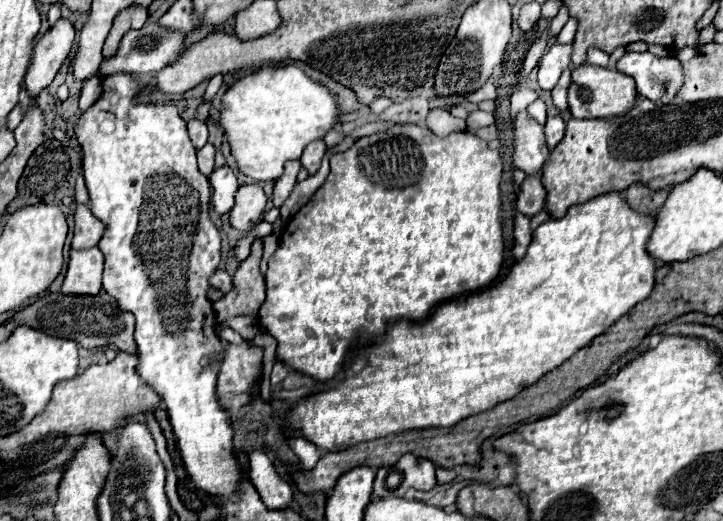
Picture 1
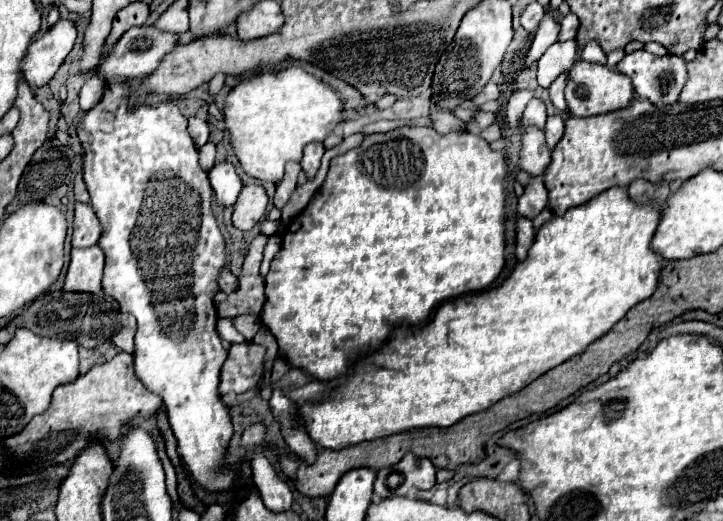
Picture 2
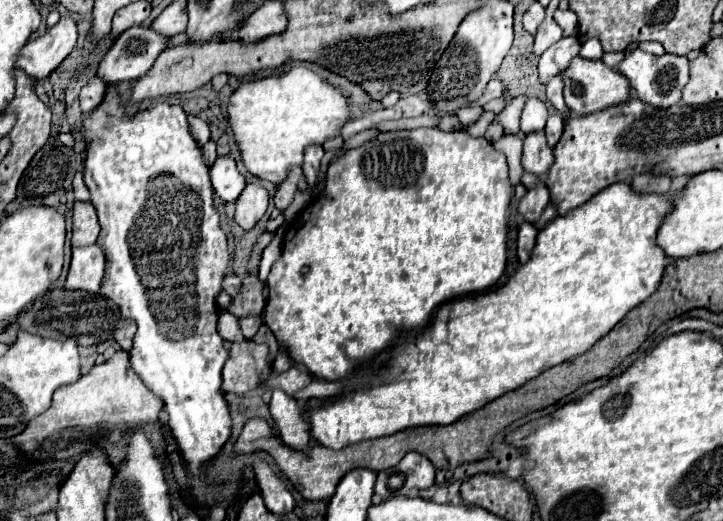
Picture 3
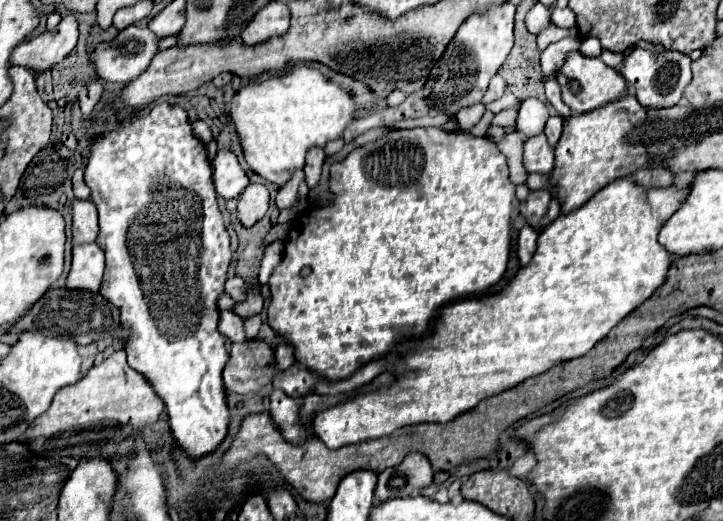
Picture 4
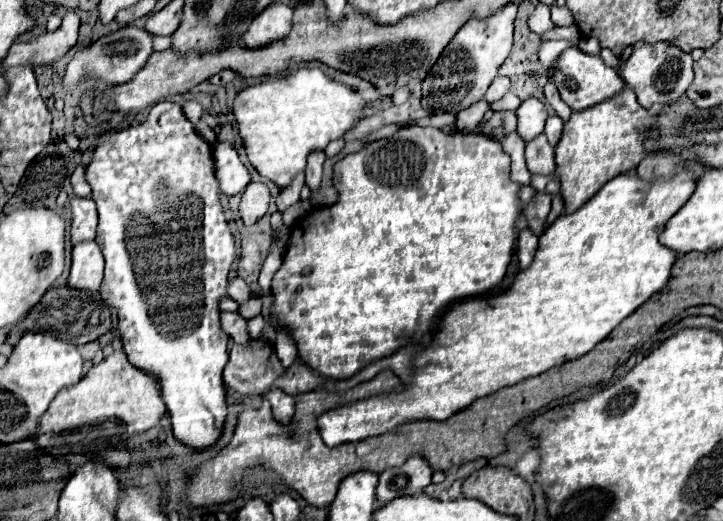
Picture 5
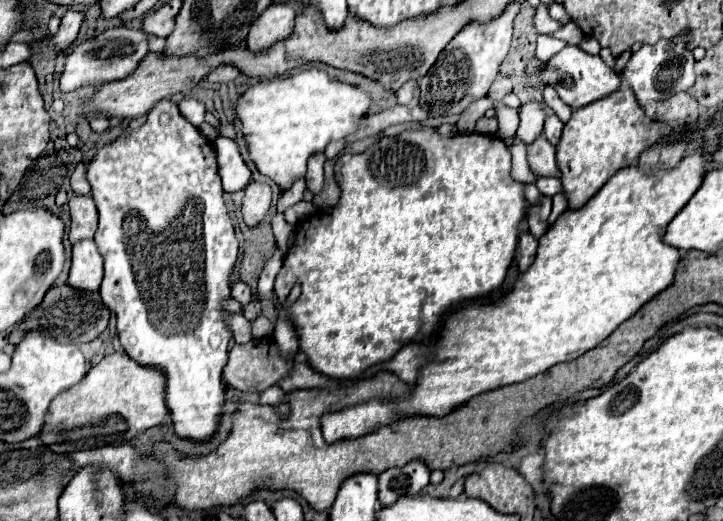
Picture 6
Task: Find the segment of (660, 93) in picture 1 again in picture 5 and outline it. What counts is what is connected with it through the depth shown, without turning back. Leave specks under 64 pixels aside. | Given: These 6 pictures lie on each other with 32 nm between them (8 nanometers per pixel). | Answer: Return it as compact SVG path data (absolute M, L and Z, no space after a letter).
M658 42L654 46L644 44L642 48L634 50L632 56L624 62L620 74L626 80L626 84L634 90L634 94L638 96L640 106L650 108L650 104L672 102L688 90L688 86L692 84L692 78L694 78L692 64L694 64L692 54L676 48L674 44Z

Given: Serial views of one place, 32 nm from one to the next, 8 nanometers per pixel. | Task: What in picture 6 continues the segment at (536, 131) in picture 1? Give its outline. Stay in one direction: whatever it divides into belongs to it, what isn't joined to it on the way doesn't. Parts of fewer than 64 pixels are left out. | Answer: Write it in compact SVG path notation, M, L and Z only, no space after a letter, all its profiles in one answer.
M538 136L528 146L528 162L536 176L558 176L556 148L544 136Z

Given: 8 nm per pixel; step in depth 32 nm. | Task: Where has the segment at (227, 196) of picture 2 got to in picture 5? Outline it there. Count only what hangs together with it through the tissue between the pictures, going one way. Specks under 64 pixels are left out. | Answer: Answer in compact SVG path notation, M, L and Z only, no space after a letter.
M218 140L214 150L214 160L216 160L216 178L220 182L222 194L232 196L242 192L248 186L250 172L242 164L232 142Z

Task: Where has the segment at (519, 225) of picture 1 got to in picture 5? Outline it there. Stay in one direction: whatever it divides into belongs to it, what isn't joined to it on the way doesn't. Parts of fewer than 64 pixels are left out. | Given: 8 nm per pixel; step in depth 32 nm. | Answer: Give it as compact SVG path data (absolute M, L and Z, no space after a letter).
M530 230L520 232L520 236L518 236L518 260L520 260L522 270L528 268L530 262L534 260L536 248L538 248L538 238Z

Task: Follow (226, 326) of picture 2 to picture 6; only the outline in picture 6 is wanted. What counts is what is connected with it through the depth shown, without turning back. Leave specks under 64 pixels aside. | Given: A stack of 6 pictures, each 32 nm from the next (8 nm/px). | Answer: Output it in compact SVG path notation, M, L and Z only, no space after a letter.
M232 314L230 316L230 328L234 332L234 340L236 342L246 344L248 340L252 340L252 326L242 314Z

